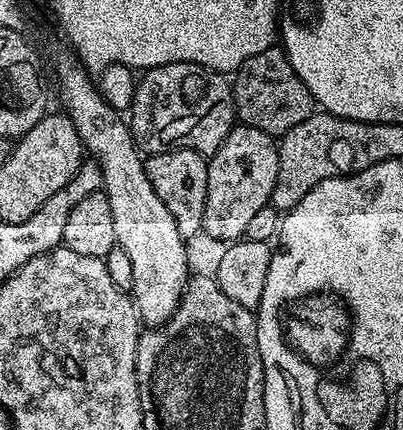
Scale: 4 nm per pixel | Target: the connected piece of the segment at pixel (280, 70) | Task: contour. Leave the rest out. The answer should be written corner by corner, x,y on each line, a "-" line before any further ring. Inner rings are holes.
278,46
252,54
252,58
233,73
232,87
237,119
249,128
264,130
275,138
280,138
289,128
298,126
316,111
308,86
304,86
296,70
292,70
292,62
288,62
285,51

